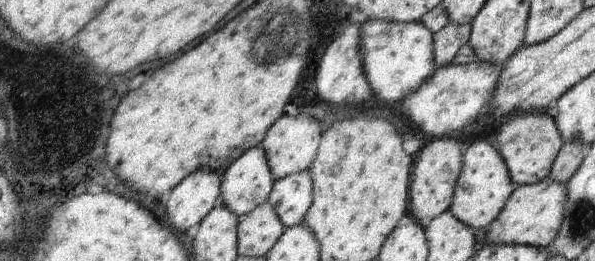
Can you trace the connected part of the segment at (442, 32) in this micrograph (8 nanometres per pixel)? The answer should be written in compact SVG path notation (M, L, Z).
M449 22L433 35L434 60L438 67L452 63L462 45L468 43L471 25L458 26Z

